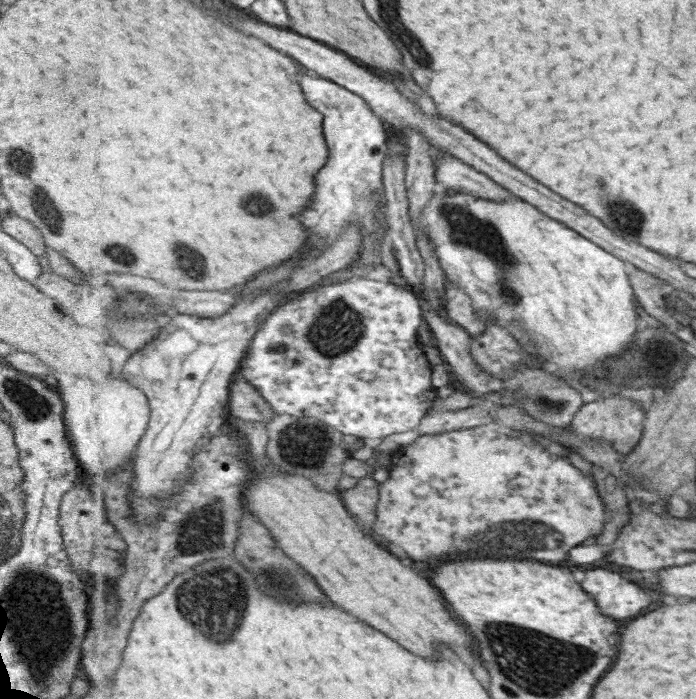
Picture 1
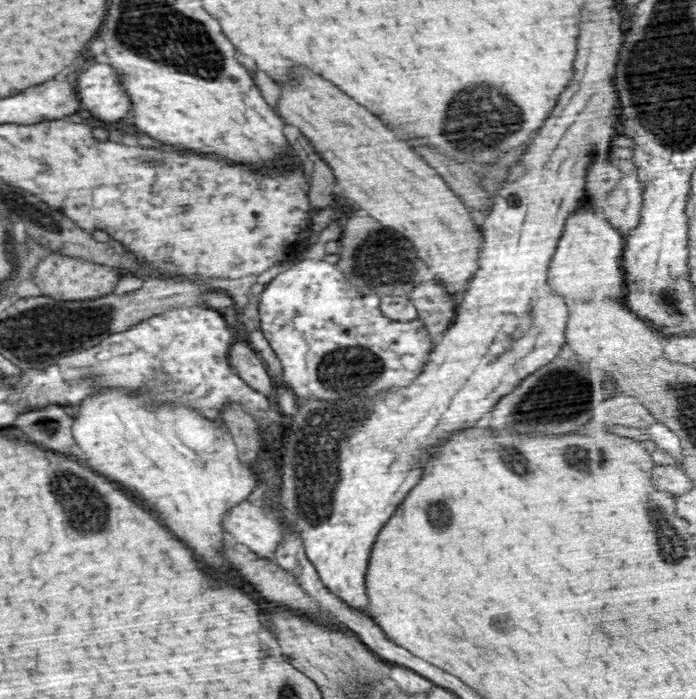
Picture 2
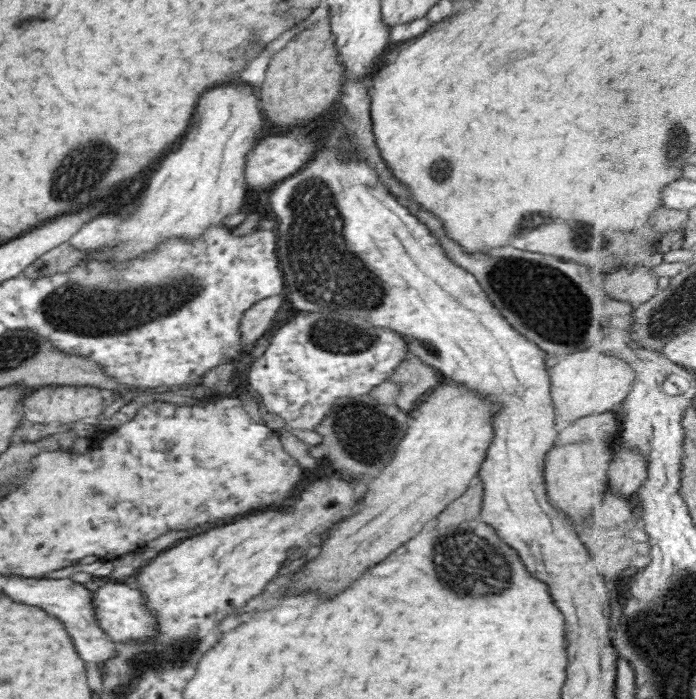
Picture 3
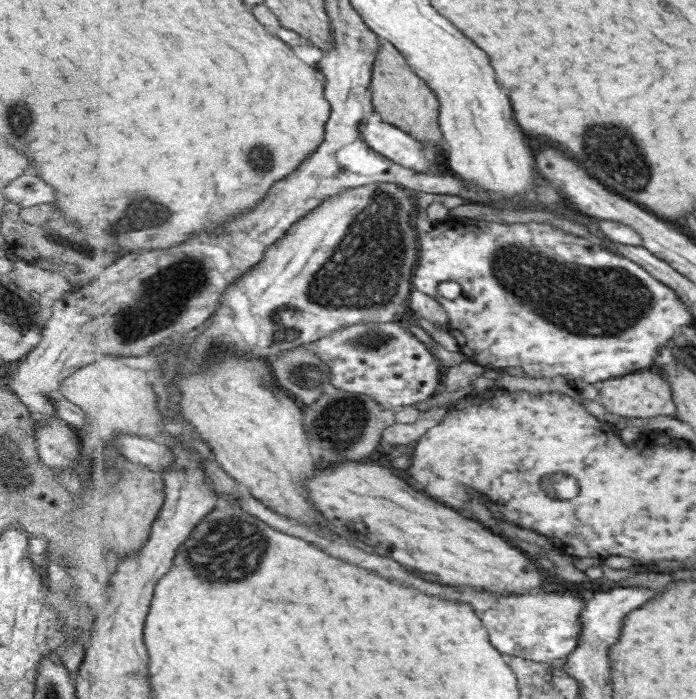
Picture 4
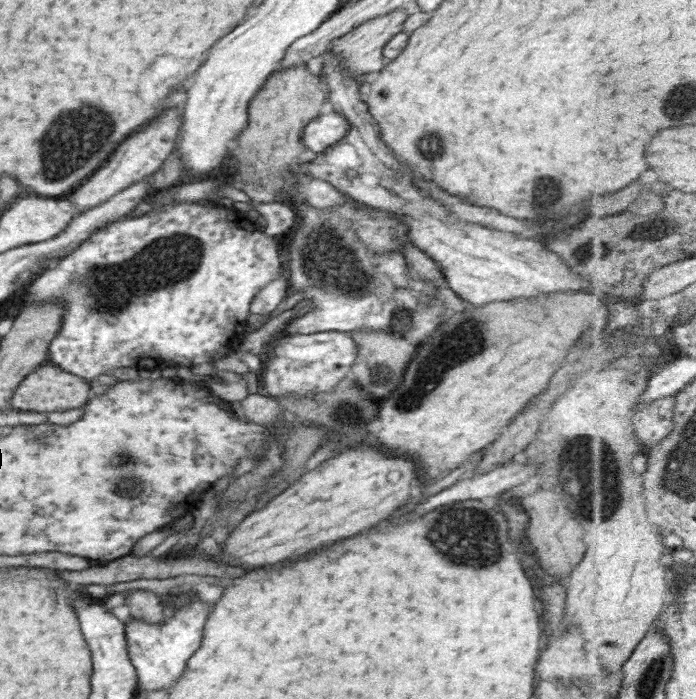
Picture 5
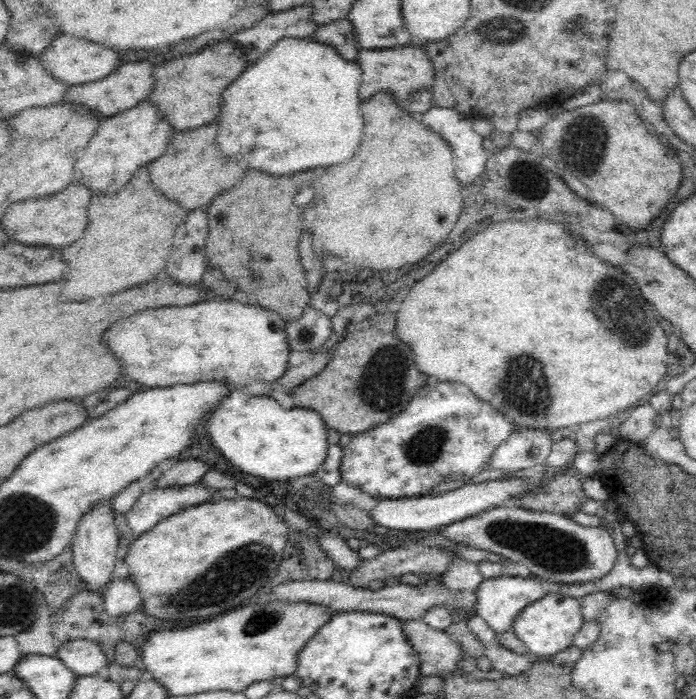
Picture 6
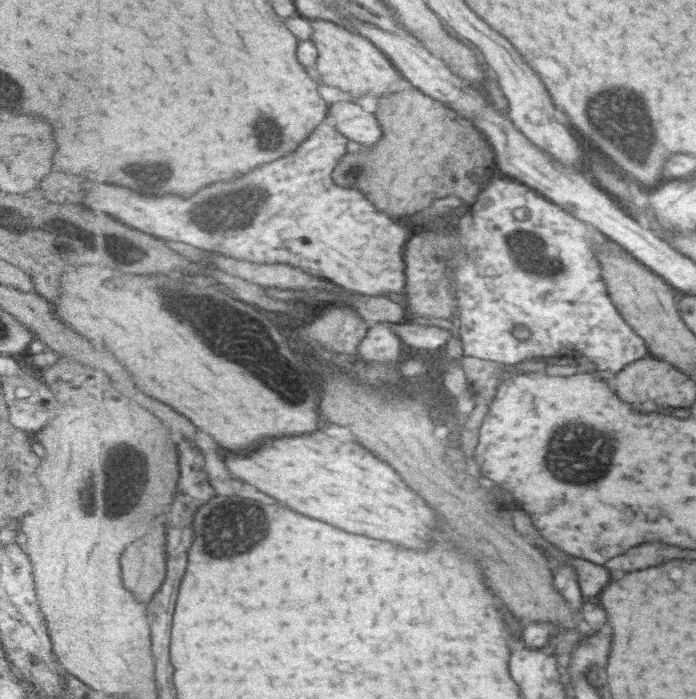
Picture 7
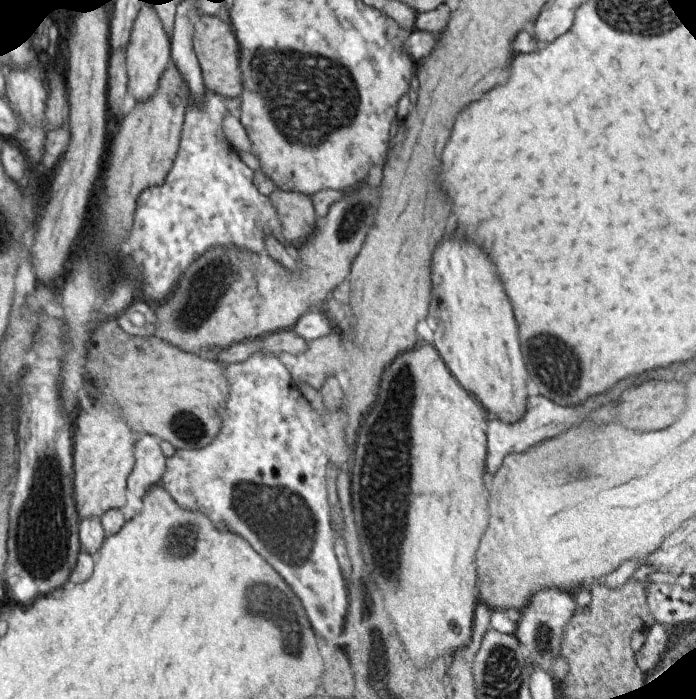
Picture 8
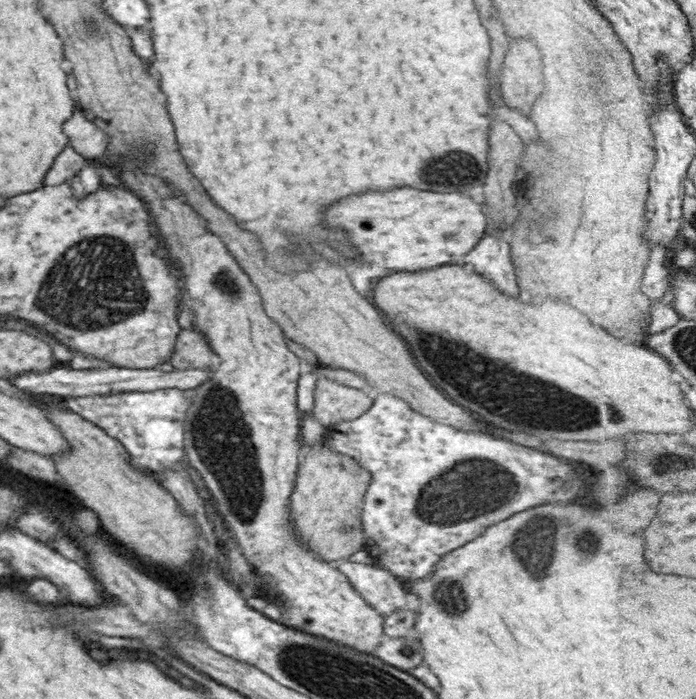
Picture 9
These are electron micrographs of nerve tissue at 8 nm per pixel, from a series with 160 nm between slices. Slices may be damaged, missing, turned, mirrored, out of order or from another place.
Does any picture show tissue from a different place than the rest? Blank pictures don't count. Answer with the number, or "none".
6

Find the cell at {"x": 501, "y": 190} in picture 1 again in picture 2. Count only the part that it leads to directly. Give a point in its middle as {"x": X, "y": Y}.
{"x": 248, "y": 524}

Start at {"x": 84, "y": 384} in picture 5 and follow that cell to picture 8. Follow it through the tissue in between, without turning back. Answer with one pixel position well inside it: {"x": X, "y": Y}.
{"x": 217, "y": 49}

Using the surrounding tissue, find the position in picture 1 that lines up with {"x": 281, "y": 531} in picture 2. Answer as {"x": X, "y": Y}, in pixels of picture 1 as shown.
{"x": 411, "y": 167}

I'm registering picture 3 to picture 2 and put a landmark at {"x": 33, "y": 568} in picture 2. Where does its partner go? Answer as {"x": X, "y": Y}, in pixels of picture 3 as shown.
{"x": 37, "y": 124}

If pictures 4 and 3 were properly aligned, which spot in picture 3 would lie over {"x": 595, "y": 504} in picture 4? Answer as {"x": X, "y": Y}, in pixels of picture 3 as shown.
{"x": 100, "y": 504}

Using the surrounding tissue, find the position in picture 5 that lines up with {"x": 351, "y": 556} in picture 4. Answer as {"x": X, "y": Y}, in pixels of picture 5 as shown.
{"x": 344, "y": 556}

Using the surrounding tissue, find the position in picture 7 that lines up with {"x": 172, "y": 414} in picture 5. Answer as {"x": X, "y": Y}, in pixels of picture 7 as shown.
{"x": 523, "y": 414}

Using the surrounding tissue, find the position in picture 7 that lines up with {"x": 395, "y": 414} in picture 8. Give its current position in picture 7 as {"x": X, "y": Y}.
{"x": 269, "y": 359}

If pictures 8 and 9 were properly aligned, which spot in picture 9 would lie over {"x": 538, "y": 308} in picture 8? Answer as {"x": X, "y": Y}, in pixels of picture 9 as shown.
{"x": 391, "y": 160}

